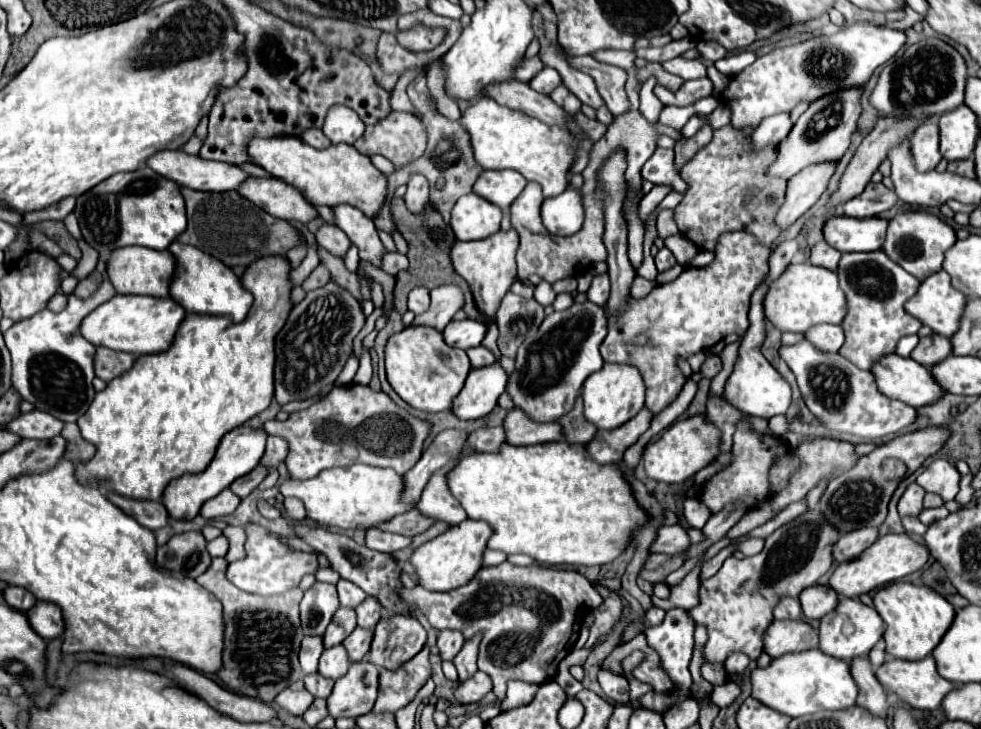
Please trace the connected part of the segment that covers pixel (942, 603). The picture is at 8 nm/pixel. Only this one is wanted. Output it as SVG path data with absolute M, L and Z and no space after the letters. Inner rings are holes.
M892 582L880 588L874 596L874 608L886 622L886 652L890 658L922 660L940 644L942 636L952 624L954 606L928 586L916 586L910 582Z

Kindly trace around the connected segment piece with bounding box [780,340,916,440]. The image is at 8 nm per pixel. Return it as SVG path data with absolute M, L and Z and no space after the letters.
M802 340L794 346L782 346L780 358L794 372L808 410L828 430L854 434L864 440L876 440L888 434L896 434L916 420L916 410L912 406L884 396L878 390L872 372L856 368L840 354L820 352L808 340Z

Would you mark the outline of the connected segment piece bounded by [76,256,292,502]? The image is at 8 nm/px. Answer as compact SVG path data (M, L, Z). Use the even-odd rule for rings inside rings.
M266 256L252 262L242 282L246 290L252 292L254 304L240 324L232 324L228 318L188 314L174 344L166 352L138 356L136 366L108 382L108 386L94 396L86 414L78 418L80 434L86 442L96 446L96 454L86 462L76 462L76 480L80 484L96 482L100 490L124 498L158 502L172 480L184 474L204 472L214 458L220 438L266 410L274 396L274 336L284 326L292 308L288 272L290 264L280 256Z

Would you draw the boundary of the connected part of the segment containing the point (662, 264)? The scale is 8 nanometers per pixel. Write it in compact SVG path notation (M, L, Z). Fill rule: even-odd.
M668 248L658 250L658 254L656 254L656 268L658 268L658 272L664 272L664 270L672 268L674 264L676 264L676 258L674 258L674 254Z

